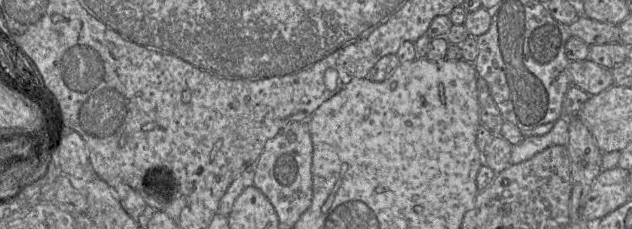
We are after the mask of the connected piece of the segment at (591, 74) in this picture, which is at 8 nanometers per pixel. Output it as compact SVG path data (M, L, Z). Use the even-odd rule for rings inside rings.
M590 60L570 62L569 74L572 86L590 95L596 95L614 85L611 71Z

